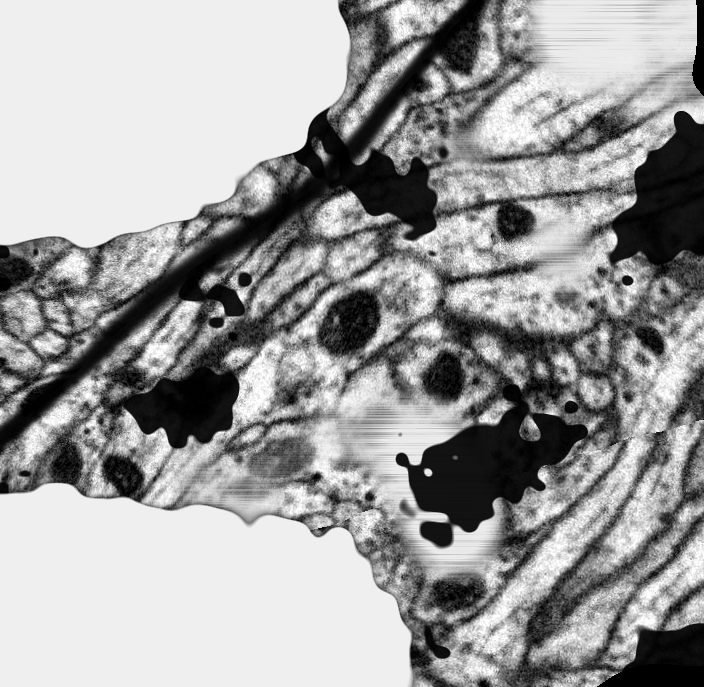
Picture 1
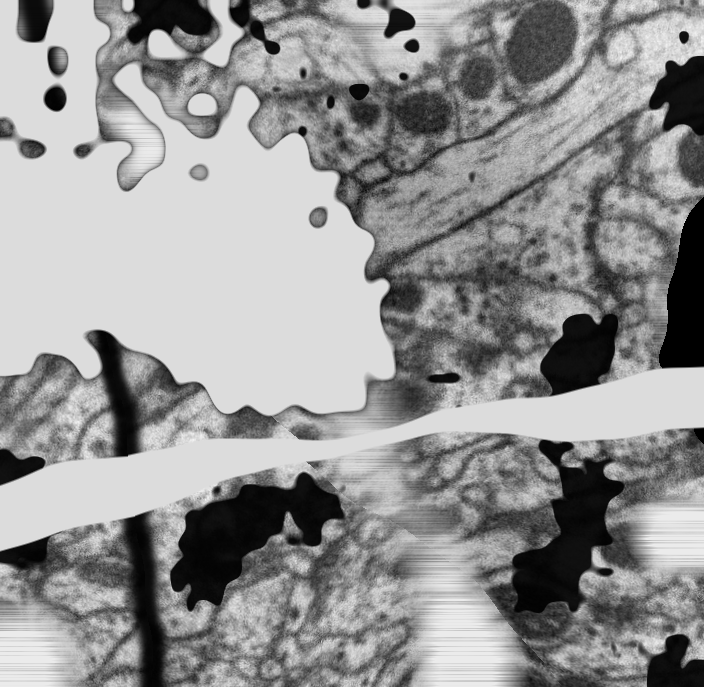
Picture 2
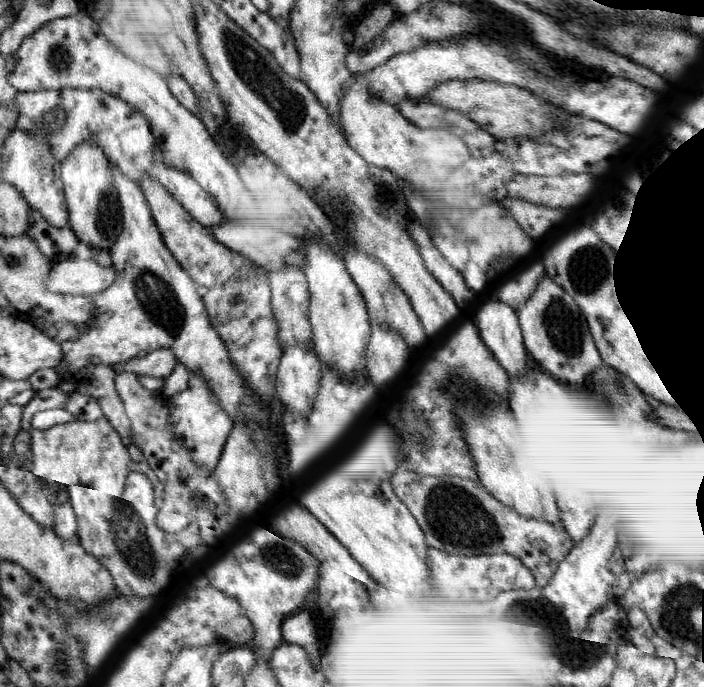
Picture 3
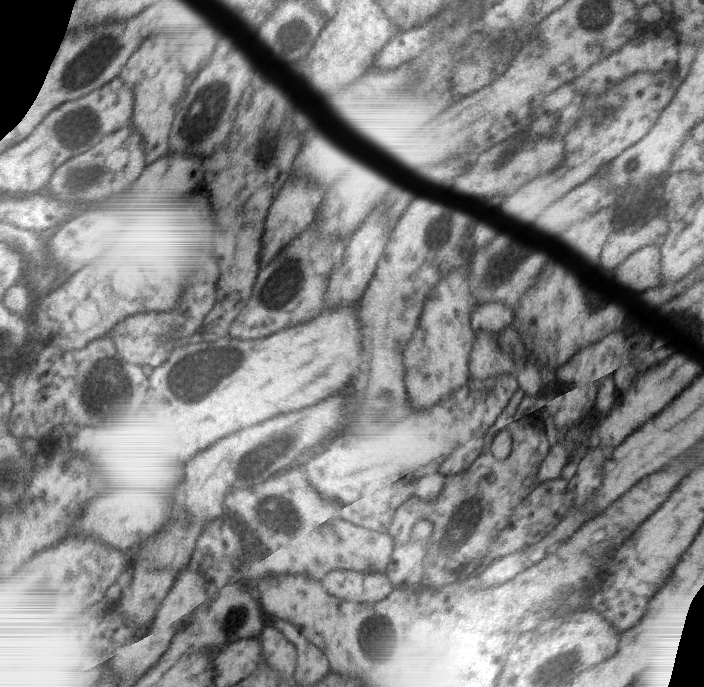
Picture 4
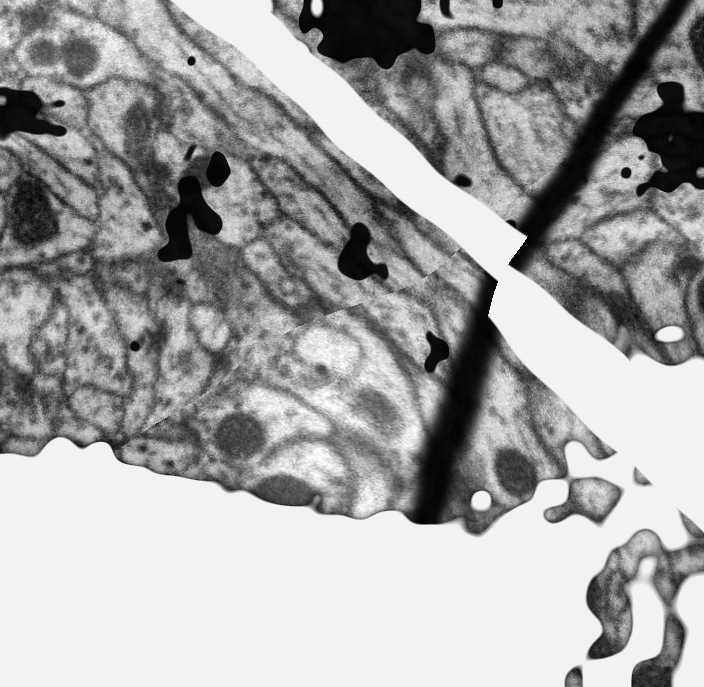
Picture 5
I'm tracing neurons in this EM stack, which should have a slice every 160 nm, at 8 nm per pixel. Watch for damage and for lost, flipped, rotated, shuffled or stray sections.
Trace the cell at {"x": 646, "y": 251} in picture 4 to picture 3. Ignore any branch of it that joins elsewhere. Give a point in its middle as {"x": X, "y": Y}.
{"x": 5, "y": 212}

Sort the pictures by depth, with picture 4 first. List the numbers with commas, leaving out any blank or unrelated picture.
4, 3, 2, 5, 1

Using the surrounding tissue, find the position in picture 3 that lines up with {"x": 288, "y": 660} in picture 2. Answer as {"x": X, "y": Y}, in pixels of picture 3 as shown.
{"x": 31, "y": 406}

